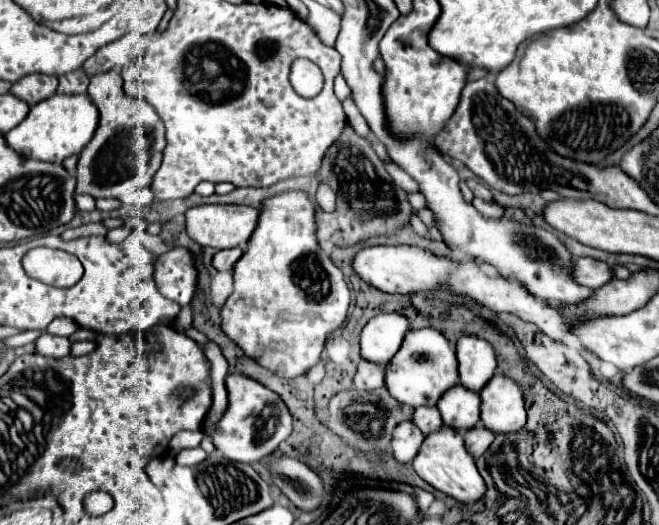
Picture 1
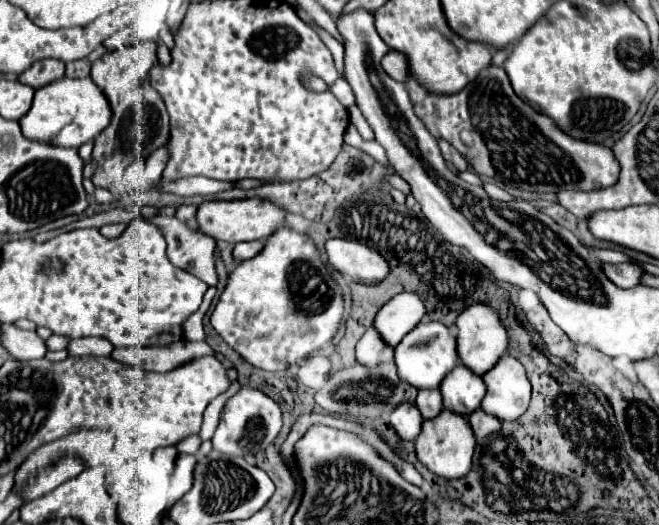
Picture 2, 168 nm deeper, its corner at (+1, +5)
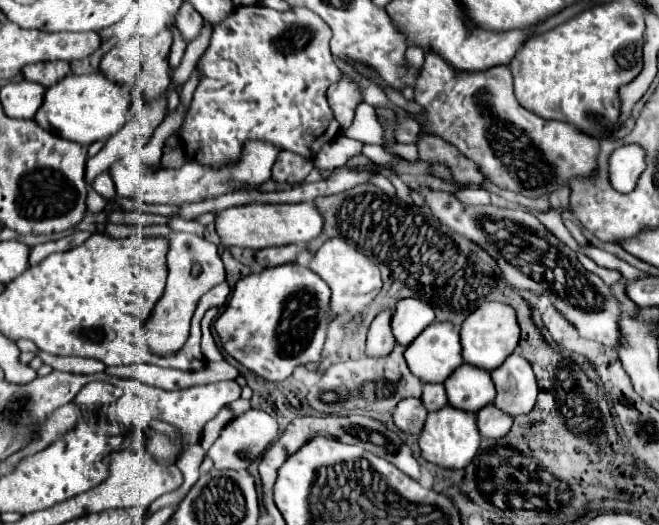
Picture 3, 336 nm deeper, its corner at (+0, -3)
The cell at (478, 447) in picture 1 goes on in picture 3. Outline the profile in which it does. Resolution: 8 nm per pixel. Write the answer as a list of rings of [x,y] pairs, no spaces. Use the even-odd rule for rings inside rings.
[[[488,404],[476,414],[476,422],[480,436],[500,440],[508,434],[512,426],[512,416],[506,416],[504,412],[498,412],[498,408],[492,408],[492,404]]]

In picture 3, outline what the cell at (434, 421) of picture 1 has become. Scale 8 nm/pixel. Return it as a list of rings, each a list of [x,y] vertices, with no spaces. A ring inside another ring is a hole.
[[[424,384],[420,400],[428,412],[436,412],[448,404],[442,384]]]

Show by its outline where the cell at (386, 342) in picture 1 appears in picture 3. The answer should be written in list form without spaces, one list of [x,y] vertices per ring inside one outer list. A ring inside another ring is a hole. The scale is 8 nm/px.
[[[406,298],[396,304],[392,314],[392,334],[396,342],[406,348],[432,322],[434,310],[424,300]]]

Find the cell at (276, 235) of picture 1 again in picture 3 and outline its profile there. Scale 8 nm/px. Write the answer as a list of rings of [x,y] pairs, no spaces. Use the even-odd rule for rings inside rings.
[[[280,264],[236,282],[224,312],[214,322],[222,348],[264,380],[286,380],[296,366],[318,362],[330,324],[330,288],[308,266]]]

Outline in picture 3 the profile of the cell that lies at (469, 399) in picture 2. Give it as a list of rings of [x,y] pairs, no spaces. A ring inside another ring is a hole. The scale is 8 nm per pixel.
[[[462,364],[460,368],[456,368],[450,378],[446,378],[444,388],[448,404],[464,412],[478,412],[496,396],[490,374],[472,368],[470,364]]]

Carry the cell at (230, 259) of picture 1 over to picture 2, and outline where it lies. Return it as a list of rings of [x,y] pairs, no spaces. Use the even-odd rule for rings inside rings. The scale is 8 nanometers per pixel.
[[[255,240],[255,242],[241,242],[241,244],[235,246],[233,256],[235,256],[237,262],[249,260],[249,258],[257,256],[257,254],[263,250],[263,246],[265,246],[265,242],[261,242],[261,240]]]

